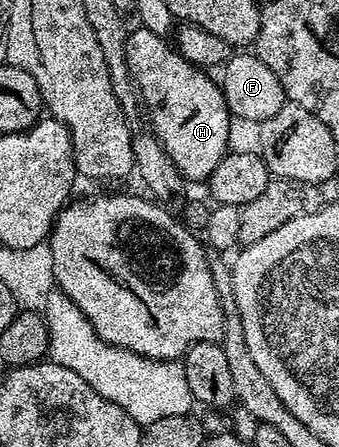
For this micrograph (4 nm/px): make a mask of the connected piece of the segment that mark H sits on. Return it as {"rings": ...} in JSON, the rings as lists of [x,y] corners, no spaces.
{"rings":[[[139,26],[136,27],[135,32],[132,31],[127,38],[127,65],[131,71],[131,79],[135,82],[135,87],[139,93],[139,99],[141,101],[142,111],[147,112],[147,120],[151,123],[149,128],[150,135],[154,136],[158,140],[159,145],[162,146],[169,154],[169,158],[178,166],[180,172],[188,181],[191,180],[203,180],[206,181],[213,174],[213,170],[219,165],[219,161],[223,159],[225,153],[228,151],[229,145],[227,145],[227,139],[231,136],[231,120],[233,121],[233,113],[227,108],[227,100],[223,96],[222,87],[218,83],[215,84],[210,80],[208,73],[202,68],[195,67],[194,64],[190,64],[184,56],[180,55],[178,51],[170,43],[164,40],[164,37],[153,34],[148,28]]]}

